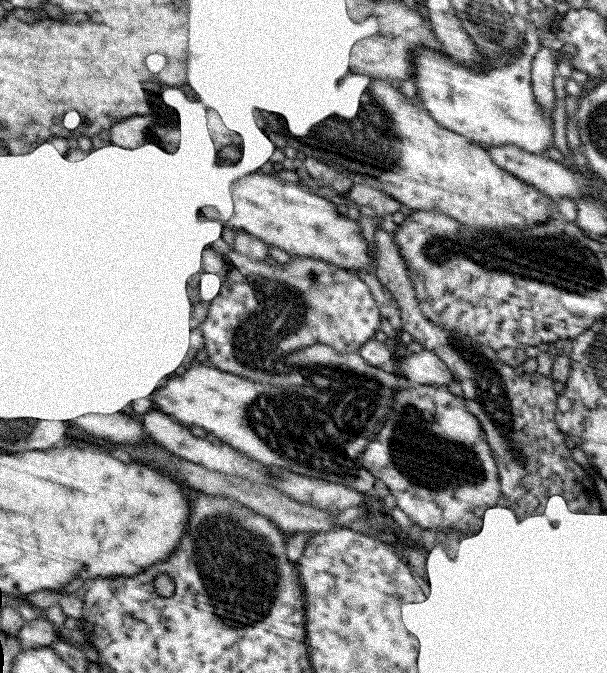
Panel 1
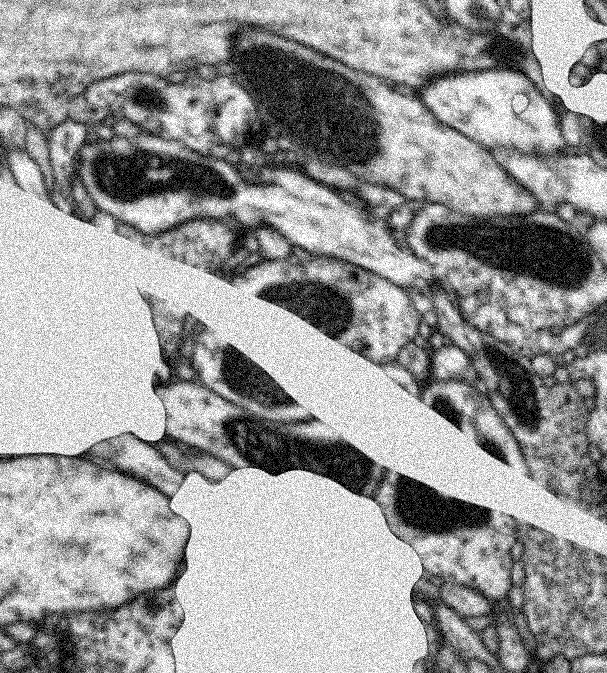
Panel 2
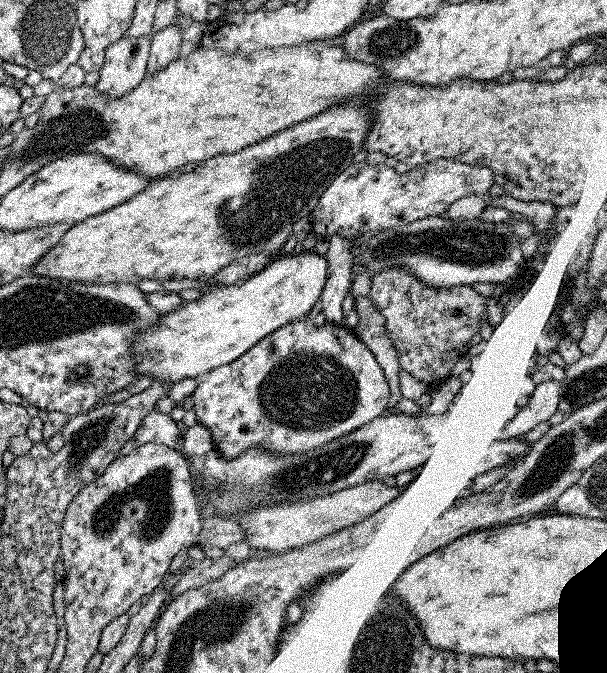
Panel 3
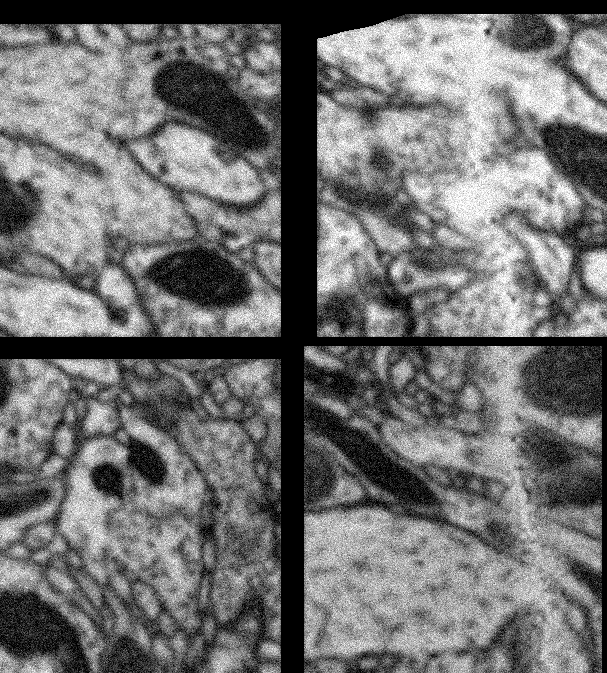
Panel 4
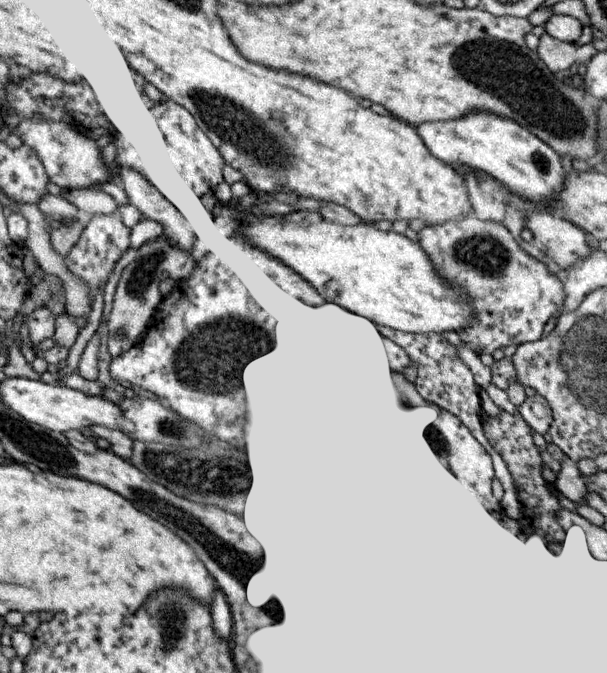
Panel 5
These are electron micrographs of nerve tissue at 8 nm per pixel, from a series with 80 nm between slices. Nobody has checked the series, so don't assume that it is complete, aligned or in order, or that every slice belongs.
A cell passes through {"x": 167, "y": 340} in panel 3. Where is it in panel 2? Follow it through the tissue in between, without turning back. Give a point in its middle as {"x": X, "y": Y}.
{"x": 155, "y": 185}

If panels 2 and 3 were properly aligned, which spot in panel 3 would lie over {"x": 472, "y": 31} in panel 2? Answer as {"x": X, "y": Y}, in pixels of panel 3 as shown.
{"x": 110, "y": 112}

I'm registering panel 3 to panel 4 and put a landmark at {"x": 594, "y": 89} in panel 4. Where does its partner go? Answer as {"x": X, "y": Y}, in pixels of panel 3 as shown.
{"x": 312, "y": 102}

